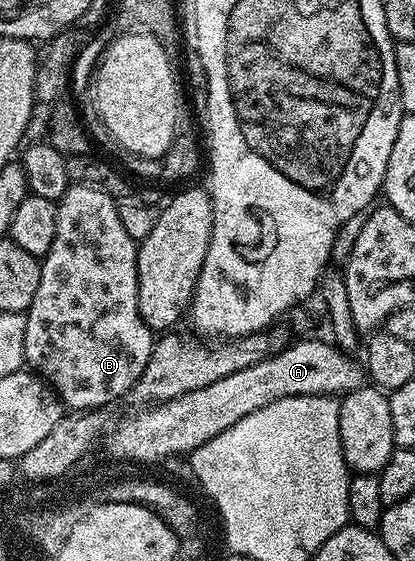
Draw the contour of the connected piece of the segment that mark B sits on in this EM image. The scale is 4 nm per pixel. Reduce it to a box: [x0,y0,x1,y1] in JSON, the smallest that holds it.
[24,184,154,411]

